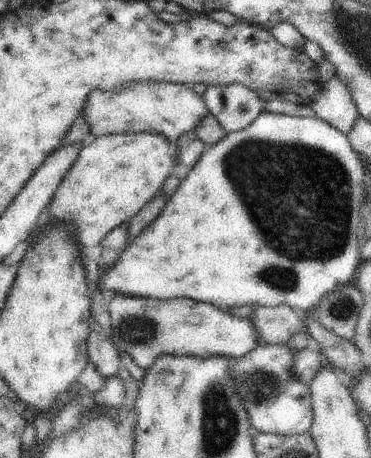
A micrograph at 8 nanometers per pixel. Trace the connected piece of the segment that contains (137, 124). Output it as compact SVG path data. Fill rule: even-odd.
M138 83L131 87L93 90L86 99L80 116L89 124L92 138L106 135L159 132L172 142L184 132L195 130L207 112L201 95L192 92L190 86L178 83Z

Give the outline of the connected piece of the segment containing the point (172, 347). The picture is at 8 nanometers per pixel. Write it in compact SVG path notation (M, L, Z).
M110 294L109 311L106 315L106 330L112 342L120 350L127 352L138 366L145 370L157 359L158 355L198 355L199 359L209 356L227 356L241 358L256 348L259 335L248 317L236 318L226 314L227 309L220 309L212 304L194 302L190 298L174 298L174 300L154 300L141 296Z

